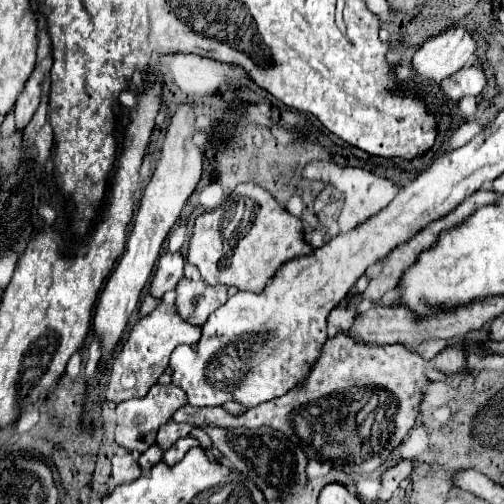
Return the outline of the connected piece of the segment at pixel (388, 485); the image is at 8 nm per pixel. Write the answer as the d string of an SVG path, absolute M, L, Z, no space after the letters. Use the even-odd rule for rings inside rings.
M404 459L400 461L398 465L394 465L392 469L388 469L384 475L382 475L382 489L380 489L380 499L382 501L388 501L394 491L400 487L400 481L410 477L414 469L414 459Z

